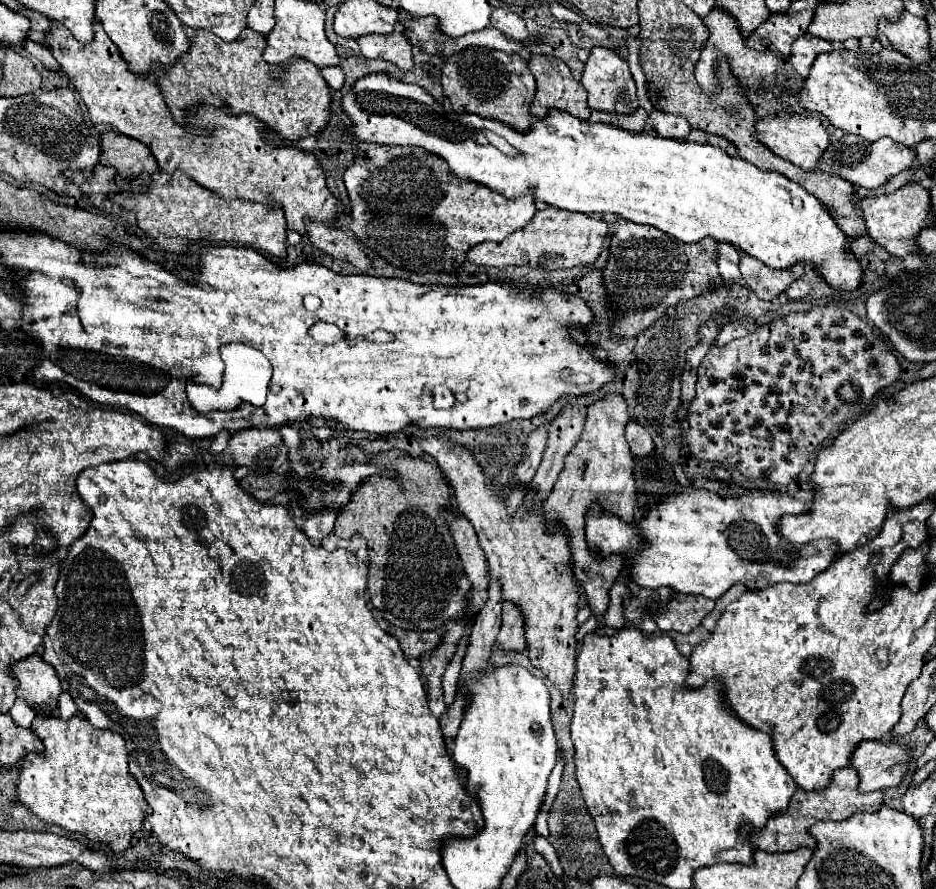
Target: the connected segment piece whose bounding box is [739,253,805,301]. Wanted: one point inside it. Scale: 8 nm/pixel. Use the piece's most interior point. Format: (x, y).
(767, 284)

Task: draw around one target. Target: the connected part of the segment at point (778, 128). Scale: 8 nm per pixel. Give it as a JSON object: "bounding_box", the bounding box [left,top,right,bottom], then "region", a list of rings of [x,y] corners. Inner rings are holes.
{"bounding_box":[755,113,829,171],"region":[[[797,113],[781,115],[781,117],[767,115],[767,117],[759,119],[755,125],[755,139],[759,139],[763,145],[767,145],[767,149],[771,149],[775,155],[779,155],[807,171],[811,171],[819,165],[819,157],[829,145],[829,135],[827,135],[825,127],[821,125],[819,117],[807,117],[807,115],[797,115]]]}

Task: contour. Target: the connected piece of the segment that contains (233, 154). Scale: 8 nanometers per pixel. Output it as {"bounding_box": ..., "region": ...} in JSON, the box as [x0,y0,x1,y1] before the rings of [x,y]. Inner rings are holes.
{"bounding_box":[47,21,341,235],"region":[[[95,21],[95,39],[87,45],[75,41],[61,23],[53,23],[47,33],[47,41],[53,57],[61,65],[61,71],[81,93],[91,121],[111,125],[113,131],[145,143],[157,159],[159,169],[167,173],[181,169],[201,187],[215,191],[215,195],[225,199],[241,197],[251,201],[275,201],[283,207],[287,227],[301,235],[305,235],[305,217],[327,225],[339,217],[337,207],[341,201],[325,187],[325,173],[311,153],[297,147],[269,147],[263,141],[265,129],[253,115],[243,113],[227,117],[227,113],[221,113],[211,105],[197,107],[191,117],[193,127],[197,125],[207,129],[211,135],[201,137],[187,133],[179,123],[175,123],[159,87],[129,71],[117,45],[107,37],[99,21]]]}

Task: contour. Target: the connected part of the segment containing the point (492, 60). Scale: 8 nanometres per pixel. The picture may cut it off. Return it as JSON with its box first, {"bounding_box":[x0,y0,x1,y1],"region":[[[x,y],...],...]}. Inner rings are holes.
{"bounding_box":[443,47,537,133],"region":[[[468,47],[460,55],[451,55],[443,65],[443,91],[455,113],[475,113],[485,119],[497,119],[519,133],[531,131],[533,117],[529,113],[537,85],[527,61],[517,53],[501,53],[497,49]]]}

